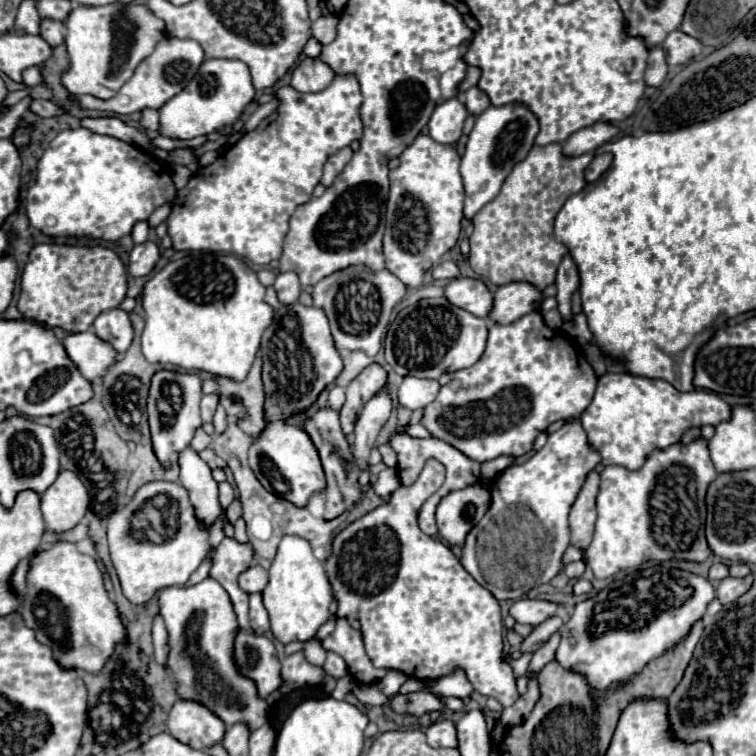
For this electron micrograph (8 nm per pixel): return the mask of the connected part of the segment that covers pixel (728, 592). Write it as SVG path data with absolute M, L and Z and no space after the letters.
M747 575L747 577L743 577L743 579L727 577L727 579L721 581L719 587L717 587L717 599L721 601L721 605L733 603L733 601L737 601L743 593L749 591L751 583L753 583L753 575Z

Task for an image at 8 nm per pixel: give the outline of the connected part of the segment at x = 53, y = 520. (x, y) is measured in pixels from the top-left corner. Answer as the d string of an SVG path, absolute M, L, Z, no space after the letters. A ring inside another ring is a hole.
M61 471L57 481L41 495L41 511L51 533L63 533L73 529L85 517L90 506L89 492L79 477L69 471Z

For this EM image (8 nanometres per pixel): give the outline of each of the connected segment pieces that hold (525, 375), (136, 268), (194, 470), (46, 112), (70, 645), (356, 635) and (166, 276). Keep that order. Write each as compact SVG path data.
M537 311L523 315L511 325L489 325L489 339L483 357L469 369L451 375L451 381L441 387L433 403L423 411L421 425L437 439L447 441L469 459L485 463L501 455L519 457L533 449L535 437L551 423L565 417L579 417L591 403L597 377L585 357L575 349L567 333L549 329Z
M151 241L145 245L135 245L129 257L129 273L133 277L145 277L153 271L155 263L159 261L159 247Z
M191 447L179 453L179 467L179 481L189 491L195 517L209 529L221 513L217 481L211 477L211 469L207 467L207 463Z
M35 99L31 103L31 111L37 113L39 117L57 117L57 115L63 113L63 109L57 103L49 101L49 99Z
M57 541L49 551L33 557L19 613L25 625L35 631L35 639L53 651L61 669L81 669L97 675L127 635L119 609L103 587L103 575L95 559L67 541Z
M337 619L335 631L323 639L323 647L327 651L333 651L341 655L347 663L349 675L361 683L361 685L373 685L373 681L379 681L385 677L387 669L375 669L373 663L369 661L363 641L361 641L361 631L353 629L347 619Z
M199 253L199 257L187 255L183 259L167 263L159 273L153 275L151 281L147 281L141 297L145 309L145 329L141 335L145 359L149 363L171 366L180 373L207 371L215 377L243 381L255 361L261 335L273 319L273 307L267 305L263 297L265 287L259 283L257 273L245 261L233 255Z

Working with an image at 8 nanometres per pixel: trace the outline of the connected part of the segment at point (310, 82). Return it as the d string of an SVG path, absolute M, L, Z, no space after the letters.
M305 57L295 69L291 77L291 87L301 91L301 93L311 93L311 91L323 91L335 77L335 71L323 63L321 59L311 59Z

